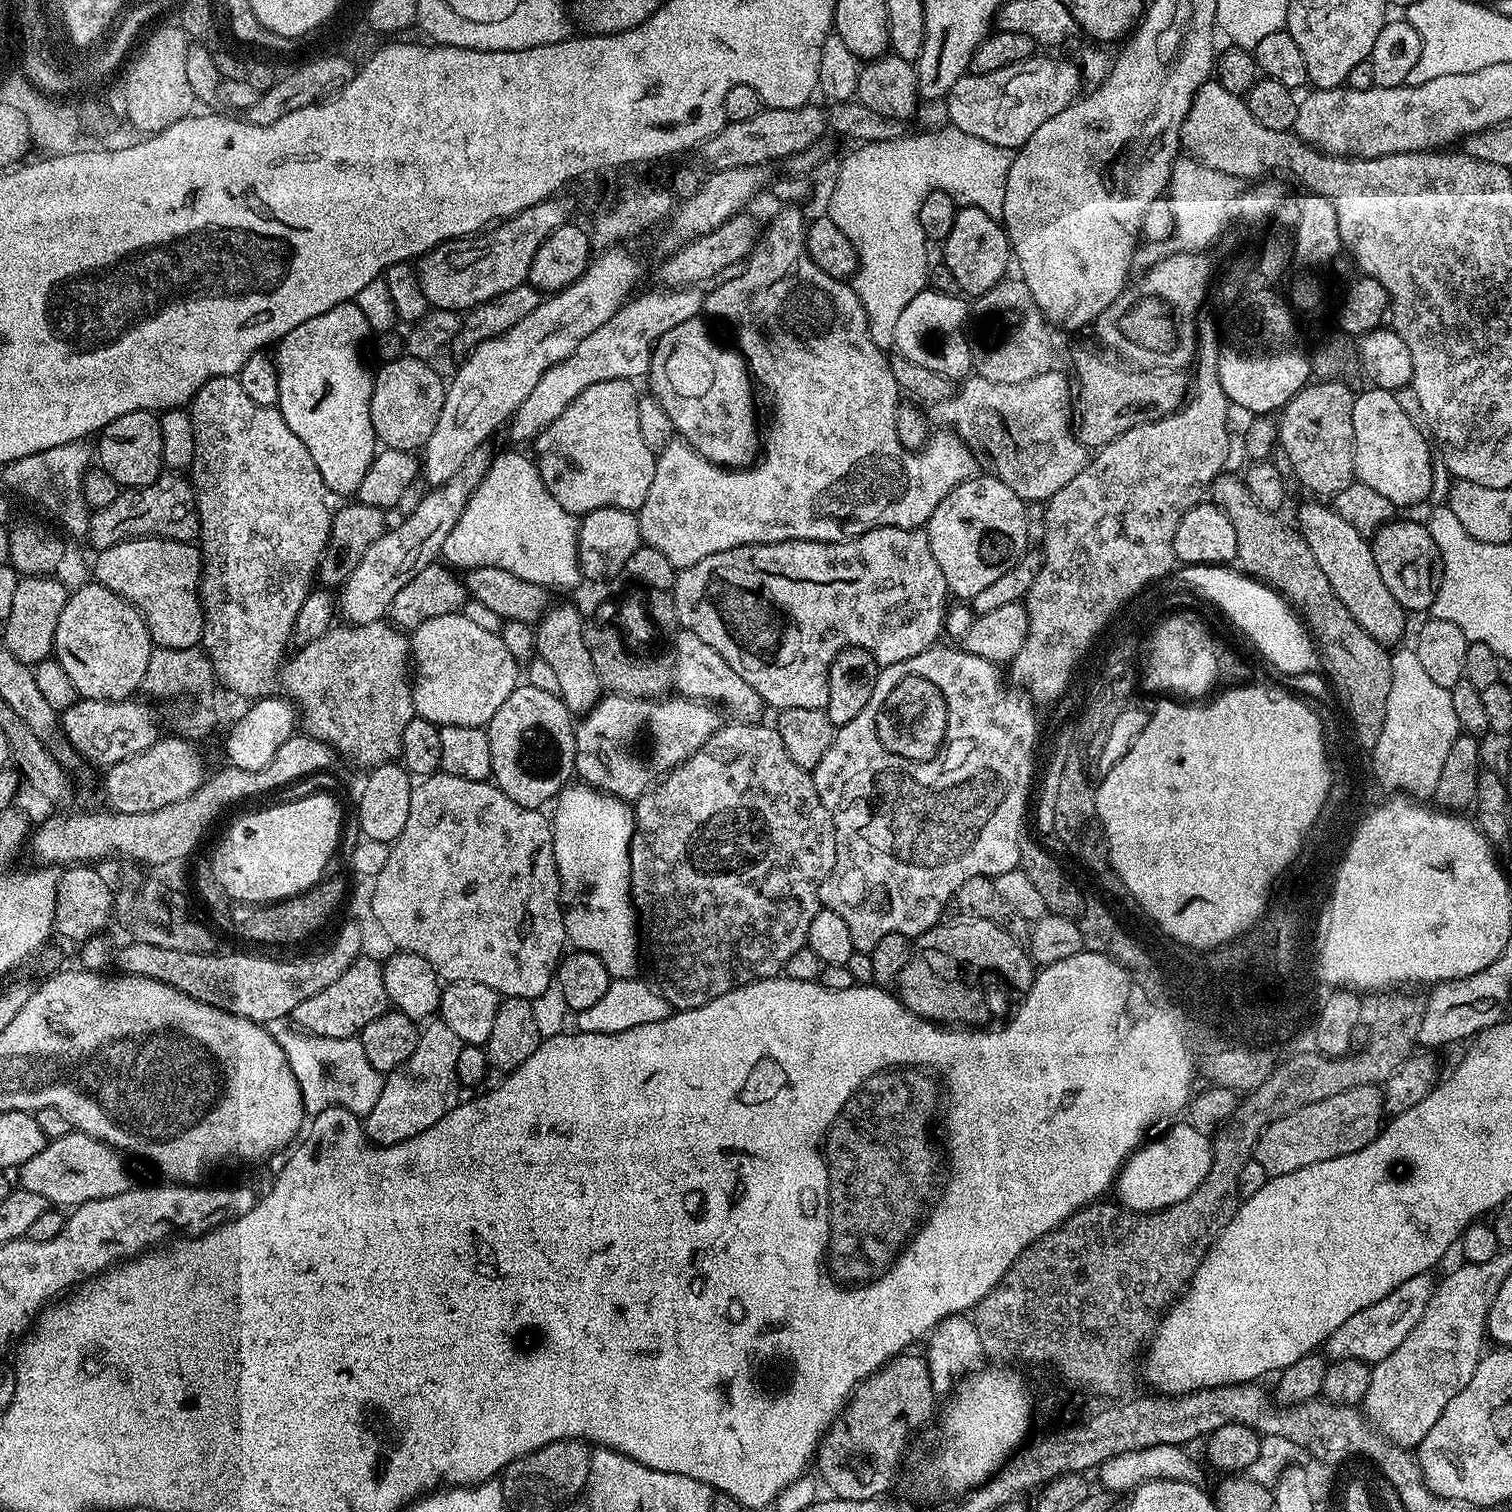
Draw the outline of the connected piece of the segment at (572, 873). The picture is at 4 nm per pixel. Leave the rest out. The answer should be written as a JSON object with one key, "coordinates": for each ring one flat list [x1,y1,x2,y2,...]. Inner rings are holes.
{"coordinates":[[572,782,560,791,554,807,556,813,551,813,550,823,554,858,560,875,560,903,564,906,567,943,573,949,602,958,602,966,606,966,609,977,636,976,636,959,640,956,642,936,638,931,638,913,632,902,630,886,628,851,632,848,632,831,636,825,633,805,618,796,610,796,599,788,592,788,589,784]]}

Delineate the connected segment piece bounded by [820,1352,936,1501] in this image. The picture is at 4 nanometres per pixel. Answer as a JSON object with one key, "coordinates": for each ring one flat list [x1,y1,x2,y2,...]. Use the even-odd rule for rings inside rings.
{"coordinates":[[903,1352,894,1364,884,1370,882,1376,872,1378,858,1390,850,1412,842,1417,842,1422,850,1428,850,1440,844,1440,842,1446,840,1440,826,1440,820,1456,820,1466,826,1474,825,1487,832,1496,840,1492,844,1501,849,1498,859,1500,882,1490,890,1480,888,1472,896,1464,908,1432,922,1420,930,1422,933,1419,936,1412,936,1393,933,1390,928,1361,923,1355,914,1353],[856,1450,874,1454,874,1460,860,1460,858,1456,848,1456],[846,1466,852,1466,854,1471,844,1470]]}

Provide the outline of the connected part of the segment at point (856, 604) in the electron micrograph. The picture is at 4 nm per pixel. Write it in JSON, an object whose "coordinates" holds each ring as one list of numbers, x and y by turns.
{"coordinates":[[875,528,855,536,853,540,787,540,777,544,747,544,722,550,718,554,710,554,710,558,702,558,702,562,694,562,694,566,683,569,677,575,676,583,670,591,678,610,680,628,685,632,698,634,698,638,702,638,706,646,718,650,718,654,722,654,722,658,730,662,730,670,734,670,734,674,738,674,742,682,750,685,760,695,761,701,767,707,769,704,772,710,794,706,803,706,805,710,827,709,830,698,828,675,834,658,846,648,865,648,880,666,902,662,906,658,914,658,914,654,922,654,933,647,939,641,936,639,942,636,946,605,949,603,947,600,950,600,946,578,938,562,934,562,934,554,930,550,928,533,920,528]]}

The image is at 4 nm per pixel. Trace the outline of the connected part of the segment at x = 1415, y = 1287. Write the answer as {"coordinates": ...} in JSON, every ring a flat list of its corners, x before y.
{"coordinates":[[1428,1274,1410,1278,1410,1282,1402,1282,1398,1290,1386,1294,1382,1302,1374,1302,1374,1306,1366,1306,1366,1310,1358,1310,1358,1314,1350,1314,1350,1318,1346,1318,1346,1322,1342,1322,1342,1326,1338,1326,1334,1334,1330,1334,1326,1342,1326,1349,1328,1348,1329,1352,1327,1355,1332,1360,1354,1358,1371,1366,1382,1362,1382,1358,1394,1354,1394,1350,1402,1346,1406,1334,1410,1334,1410,1330,1418,1326,1418,1318,1426,1314,1426,1306,1434,1291,1432,1278]]}

